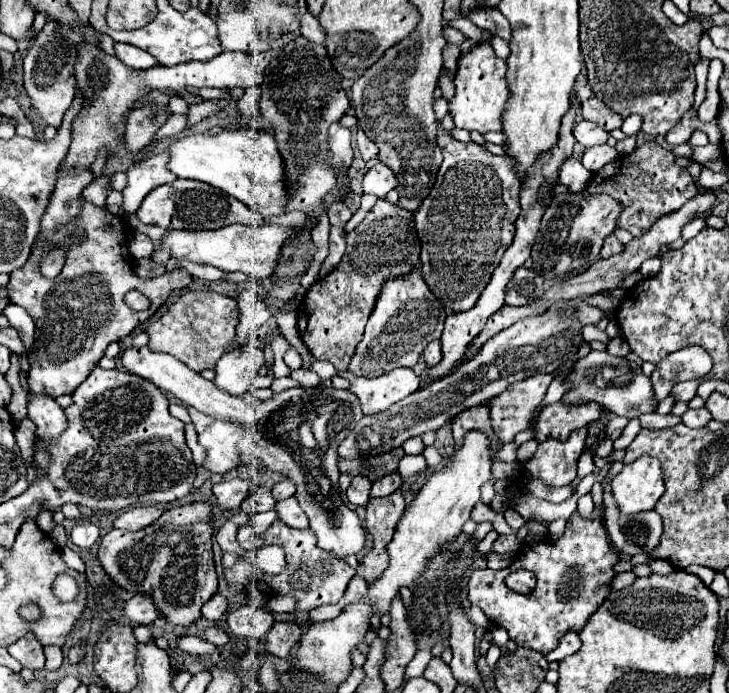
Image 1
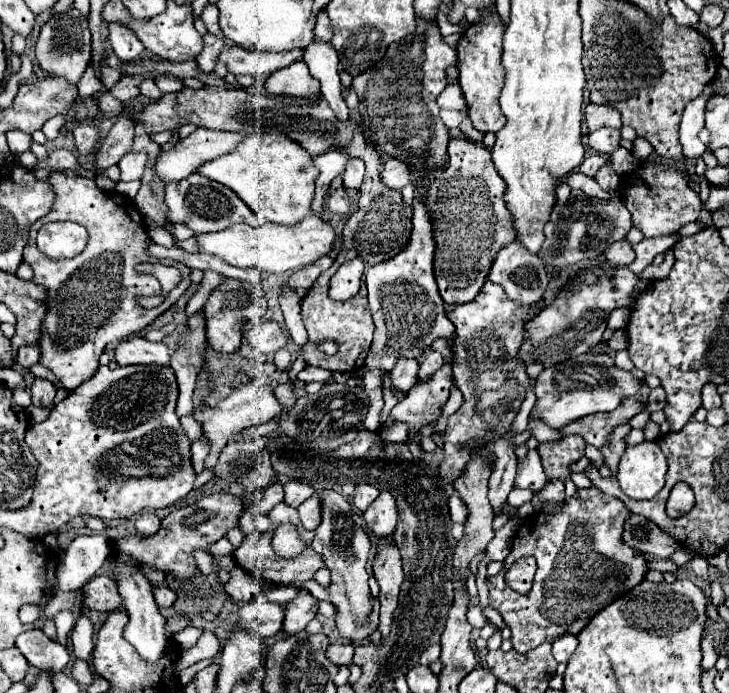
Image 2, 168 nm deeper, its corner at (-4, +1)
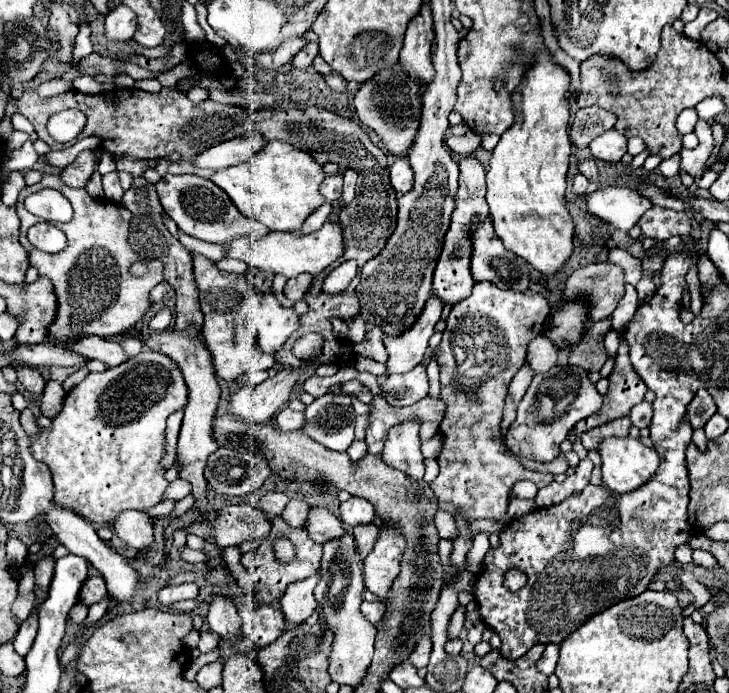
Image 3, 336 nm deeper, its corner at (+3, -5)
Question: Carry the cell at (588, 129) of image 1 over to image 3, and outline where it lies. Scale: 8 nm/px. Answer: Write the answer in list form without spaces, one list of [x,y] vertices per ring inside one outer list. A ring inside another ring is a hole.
[[[608,130],[602,136],[594,138],[588,148],[594,160],[620,162],[620,158],[626,154],[626,138],[620,136],[616,130]]]

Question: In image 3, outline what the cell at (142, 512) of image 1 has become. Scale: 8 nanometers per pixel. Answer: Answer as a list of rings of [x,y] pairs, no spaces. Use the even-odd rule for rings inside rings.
[[[138,510],[122,512],[114,524],[116,534],[134,550],[144,550],[152,544],[152,518]]]

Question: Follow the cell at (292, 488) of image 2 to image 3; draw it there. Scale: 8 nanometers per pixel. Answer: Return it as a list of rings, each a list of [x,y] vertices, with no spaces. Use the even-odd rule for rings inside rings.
[[[290,500],[282,512],[282,518],[292,526],[304,526],[304,516],[308,514],[308,504],[304,500]]]

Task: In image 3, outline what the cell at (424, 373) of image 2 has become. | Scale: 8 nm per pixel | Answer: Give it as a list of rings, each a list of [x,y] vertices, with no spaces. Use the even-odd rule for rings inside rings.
[[[418,364],[414,370],[404,376],[388,376],[384,382],[384,396],[388,396],[390,404],[396,406],[412,406],[414,402],[428,396],[428,376],[426,366]]]

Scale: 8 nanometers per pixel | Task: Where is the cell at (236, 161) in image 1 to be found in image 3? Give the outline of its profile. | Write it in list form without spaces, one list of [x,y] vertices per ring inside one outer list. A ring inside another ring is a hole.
[[[268,142],[248,162],[218,170],[210,180],[230,196],[242,214],[270,230],[298,230],[306,216],[324,204],[324,198],[318,192],[324,180],[322,166],[316,164],[308,152],[284,142]]]

